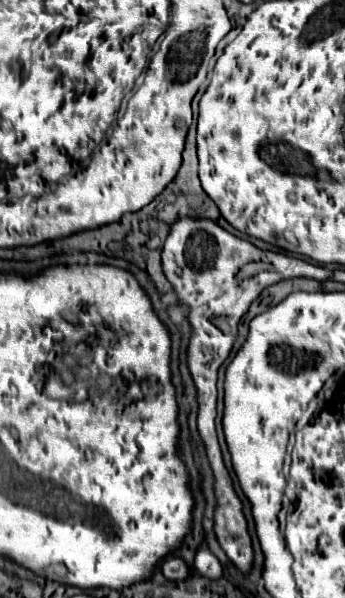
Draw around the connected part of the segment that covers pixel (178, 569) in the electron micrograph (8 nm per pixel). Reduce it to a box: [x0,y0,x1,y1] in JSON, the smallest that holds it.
[163,557,190,581]

